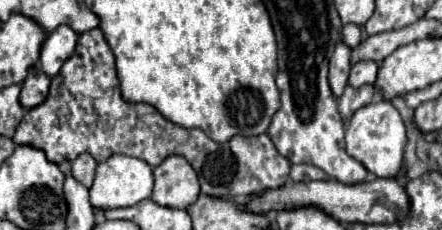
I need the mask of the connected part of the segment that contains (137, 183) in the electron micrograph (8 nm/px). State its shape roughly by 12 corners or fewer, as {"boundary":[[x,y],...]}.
{"boundary":[[115,154],[89,188],[101,210],[133,206],[153,192],[153,170]]}

